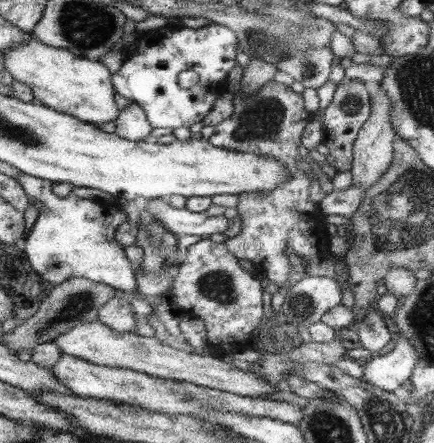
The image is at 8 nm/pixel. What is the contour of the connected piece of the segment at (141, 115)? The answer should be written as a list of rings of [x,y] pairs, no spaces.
[[[131,101],[128,107],[120,110],[114,124],[116,125],[114,134],[133,141],[149,140],[153,129],[144,109],[136,101]]]

